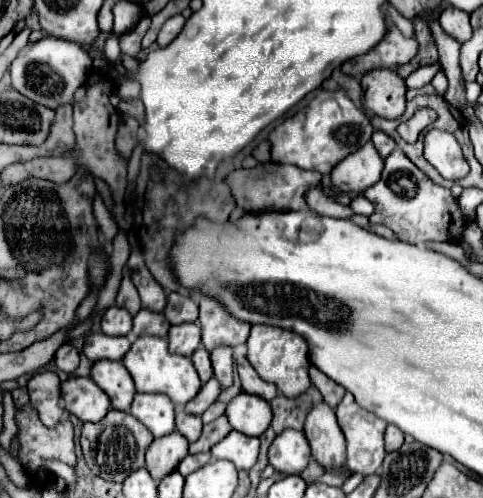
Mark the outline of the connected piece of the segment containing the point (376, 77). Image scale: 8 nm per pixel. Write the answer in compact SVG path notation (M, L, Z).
M376 68L362 76L362 106L382 118L400 118L406 106L406 82L390 68Z

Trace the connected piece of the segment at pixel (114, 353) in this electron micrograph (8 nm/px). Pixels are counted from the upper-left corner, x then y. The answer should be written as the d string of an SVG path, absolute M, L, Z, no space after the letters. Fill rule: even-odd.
M88 334L84 342L84 354L90 362L98 360L122 360L130 350L132 342L126 336L106 336L106 334Z

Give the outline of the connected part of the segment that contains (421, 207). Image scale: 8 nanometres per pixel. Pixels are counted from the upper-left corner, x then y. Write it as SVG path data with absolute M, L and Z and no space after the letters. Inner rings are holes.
M398 148L394 150L386 162L384 162L384 172L382 178L370 186L364 196L376 206L376 212L370 216L372 224L384 224L396 232L396 236L402 242L408 244L422 244L428 240L450 240L450 242L462 242L462 228L464 228L464 218L458 208L456 198L452 198L450 190L436 186L424 172L420 172L408 158L406 154ZM400 174L410 174L414 178L414 190L406 192L400 190Z

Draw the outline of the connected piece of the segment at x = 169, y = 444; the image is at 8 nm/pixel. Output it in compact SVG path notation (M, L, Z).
M180 432L156 438L146 450L146 470L150 476L160 482L164 476L176 470L182 458L188 456L188 440Z

